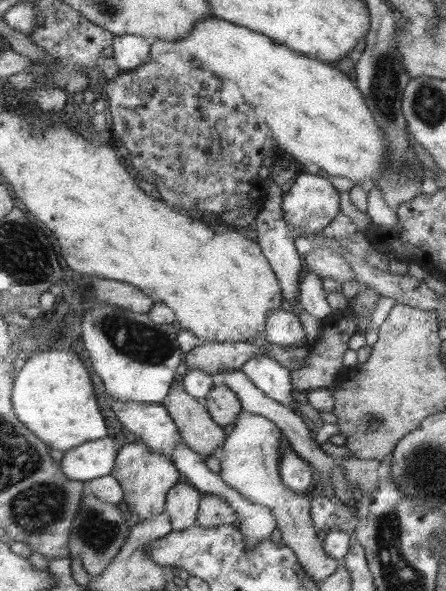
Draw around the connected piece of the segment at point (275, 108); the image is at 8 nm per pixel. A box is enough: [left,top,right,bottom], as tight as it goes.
[152,16,387,186]

